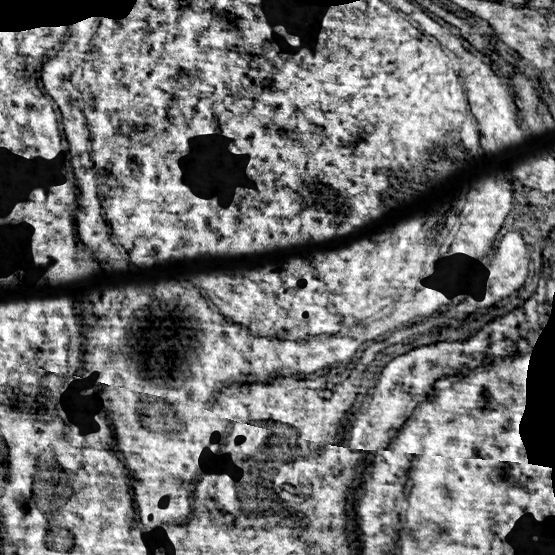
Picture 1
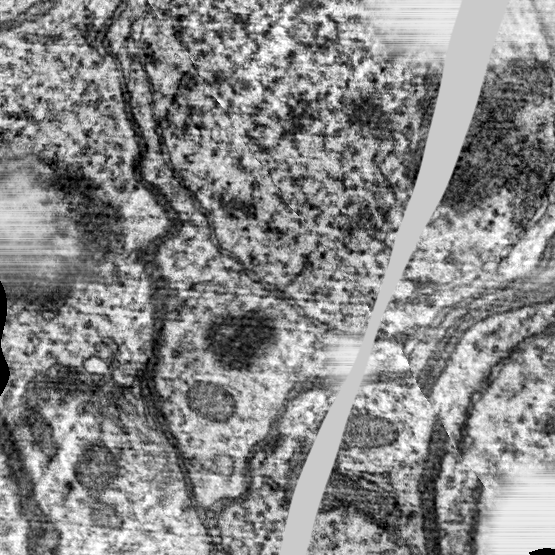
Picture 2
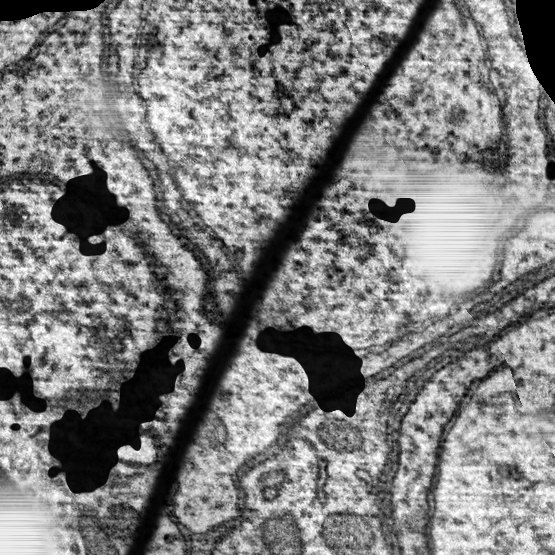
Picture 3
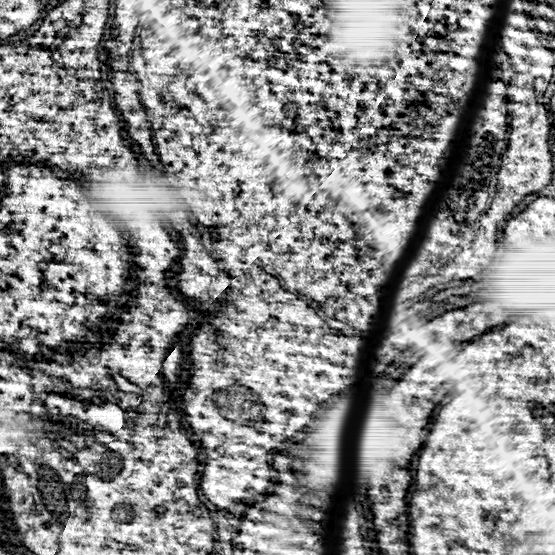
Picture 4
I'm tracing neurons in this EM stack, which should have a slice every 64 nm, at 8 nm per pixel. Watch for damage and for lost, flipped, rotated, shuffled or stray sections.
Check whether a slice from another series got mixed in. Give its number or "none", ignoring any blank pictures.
none

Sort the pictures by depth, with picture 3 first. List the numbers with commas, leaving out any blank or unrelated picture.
3, 4, 2, 1

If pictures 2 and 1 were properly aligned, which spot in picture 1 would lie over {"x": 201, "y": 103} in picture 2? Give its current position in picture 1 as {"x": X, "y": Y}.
{"x": 142, "y": 153}

